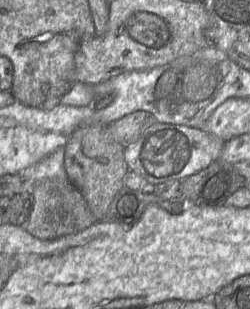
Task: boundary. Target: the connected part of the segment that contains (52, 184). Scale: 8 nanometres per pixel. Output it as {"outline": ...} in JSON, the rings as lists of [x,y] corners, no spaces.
{"outline":[[[48,178],[34,183],[31,191],[31,211],[24,229],[41,240],[54,240],[76,234],[96,223],[82,193],[66,179]]]}

